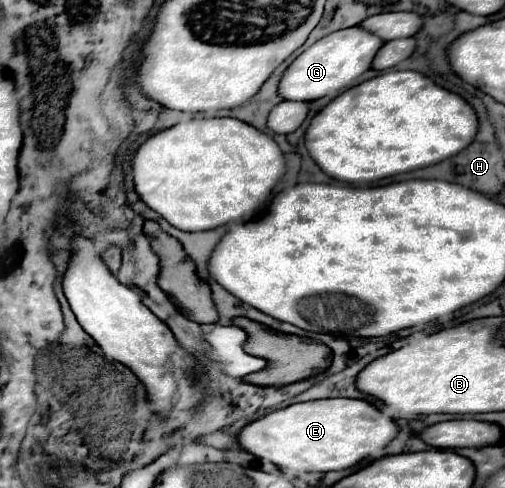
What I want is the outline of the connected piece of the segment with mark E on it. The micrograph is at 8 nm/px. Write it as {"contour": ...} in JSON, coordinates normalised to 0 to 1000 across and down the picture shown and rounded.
{"contour":[[[653,816],[574,828],[543,840],[495,869],[471,889],[479,922],[507,939],[535,943],[550,959],[594,967],[653,967],[705,955],[721,939],[760,934],[760,914],[784,898],[788,873],[776,857],[721,820]]]}

